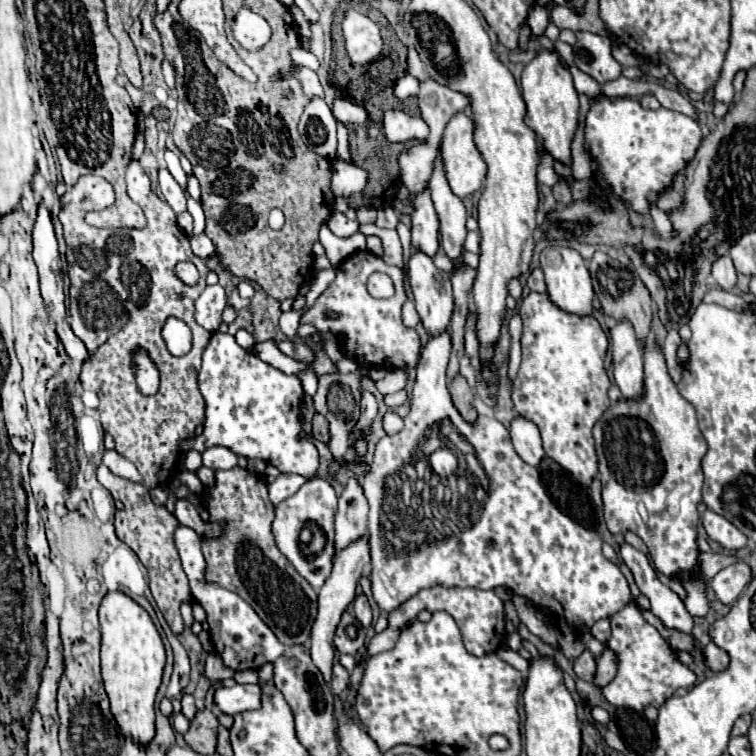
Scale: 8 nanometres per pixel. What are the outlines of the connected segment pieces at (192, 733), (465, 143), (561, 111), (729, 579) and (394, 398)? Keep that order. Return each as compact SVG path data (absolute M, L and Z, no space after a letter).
M202 709L190 721L190 729L184 733L184 741L196 753L214 755L216 753L216 729L218 729L216 717L208 709Z
M458 113L448 121L444 135L442 135L442 143L440 143L440 157L442 157L442 163L444 163L444 171L446 171L446 181L452 189L452 193L460 199L480 191L484 177L486 177L486 163L482 161L482 155L478 153L478 149L474 145L472 133L474 133L472 117Z
M542 49L540 55L524 67L521 91L526 101L526 125L542 141L542 149L554 159L554 163L572 165L570 143L578 129L578 93L570 71L566 71L560 61L560 55Z
M742 561L738 563L732 563L728 567L724 567L710 583L712 591L716 593L718 601L724 603L724 605L732 605L740 593L744 591L744 587L750 583L752 579L752 573L750 573L750 567Z
M402 389L402 391L398 391L398 393L392 393L392 395L384 395L384 403L386 403L386 407L390 407L390 409L396 409L396 407L404 405L406 401L408 401L406 389Z

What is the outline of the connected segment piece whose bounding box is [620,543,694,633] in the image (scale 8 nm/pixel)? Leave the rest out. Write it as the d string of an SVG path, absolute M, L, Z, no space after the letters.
M622 543L620 557L626 563L626 567L632 571L636 585L640 587L642 595L646 595L650 599L652 613L656 617L660 617L660 621L668 629L690 633L692 625L694 625L692 615L686 611L682 599L668 585L664 585L658 579L658 575L654 571L654 567L650 565L648 557L628 543Z

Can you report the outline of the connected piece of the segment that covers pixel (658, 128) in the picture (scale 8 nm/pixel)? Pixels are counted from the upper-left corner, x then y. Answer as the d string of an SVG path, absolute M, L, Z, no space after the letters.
M600 97L598 101L590 101L590 113L586 117L586 149L602 165L602 173L604 173L602 183L610 187L610 193L630 203L638 213L648 211L650 191L664 191L666 187L670 187L674 175L682 167L686 167L686 163L694 157L700 141L702 141L702 133L698 123L684 113L664 107L660 107L658 111L642 109L638 101L628 97L618 97L618 99Z

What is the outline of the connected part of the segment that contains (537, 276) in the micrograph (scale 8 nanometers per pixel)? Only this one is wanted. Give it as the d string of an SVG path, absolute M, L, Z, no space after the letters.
M534 269L528 277L528 287L530 291L536 291L536 293L546 293L546 285L544 285L544 273L542 269Z

